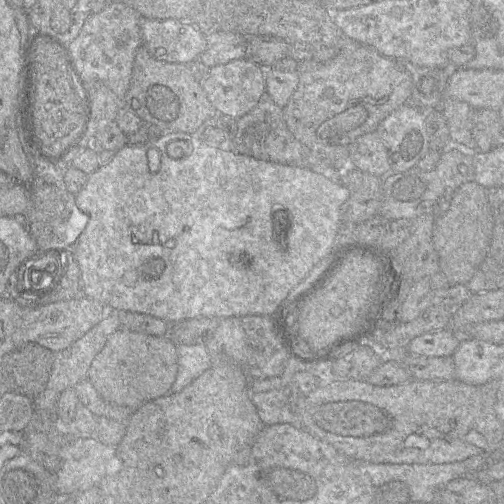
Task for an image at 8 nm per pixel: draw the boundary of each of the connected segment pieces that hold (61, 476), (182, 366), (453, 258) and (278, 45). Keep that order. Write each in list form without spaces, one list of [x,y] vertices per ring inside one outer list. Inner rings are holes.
[[[80,436],[61,445],[62,464],[55,473],[57,499],[74,497],[78,492],[96,487],[106,475],[113,475],[121,469],[121,461],[116,458],[116,447],[100,442],[95,436]]]
[[[205,343],[176,346],[178,355],[178,372],[169,390],[169,394],[182,391],[194,379],[212,366],[212,360],[207,352]]]
[[[475,181],[462,184],[454,191],[449,209],[435,218],[432,231],[433,245],[439,256],[440,272],[451,285],[466,285],[489,251],[493,216],[487,190]]]
[[[273,36],[249,37],[246,58],[268,69],[281,59],[288,57],[290,44]]]

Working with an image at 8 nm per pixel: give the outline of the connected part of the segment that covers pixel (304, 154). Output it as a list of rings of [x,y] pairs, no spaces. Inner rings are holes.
[[[266,92],[251,111],[236,120],[236,124],[235,135],[229,139],[226,145],[221,147],[261,161],[309,168],[309,149],[289,131],[282,108],[277,106]]]

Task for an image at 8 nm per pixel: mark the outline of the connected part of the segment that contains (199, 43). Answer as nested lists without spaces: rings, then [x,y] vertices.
[[[142,19],[142,46],[155,59],[191,64],[207,45],[207,35],[189,21]]]

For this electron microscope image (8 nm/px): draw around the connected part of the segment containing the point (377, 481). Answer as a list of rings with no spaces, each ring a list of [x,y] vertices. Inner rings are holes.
[[[460,462],[444,464],[356,463],[369,475],[376,488],[390,481],[401,481],[409,488],[410,500],[423,503],[436,502],[437,493],[441,487],[467,475],[464,464]]]

